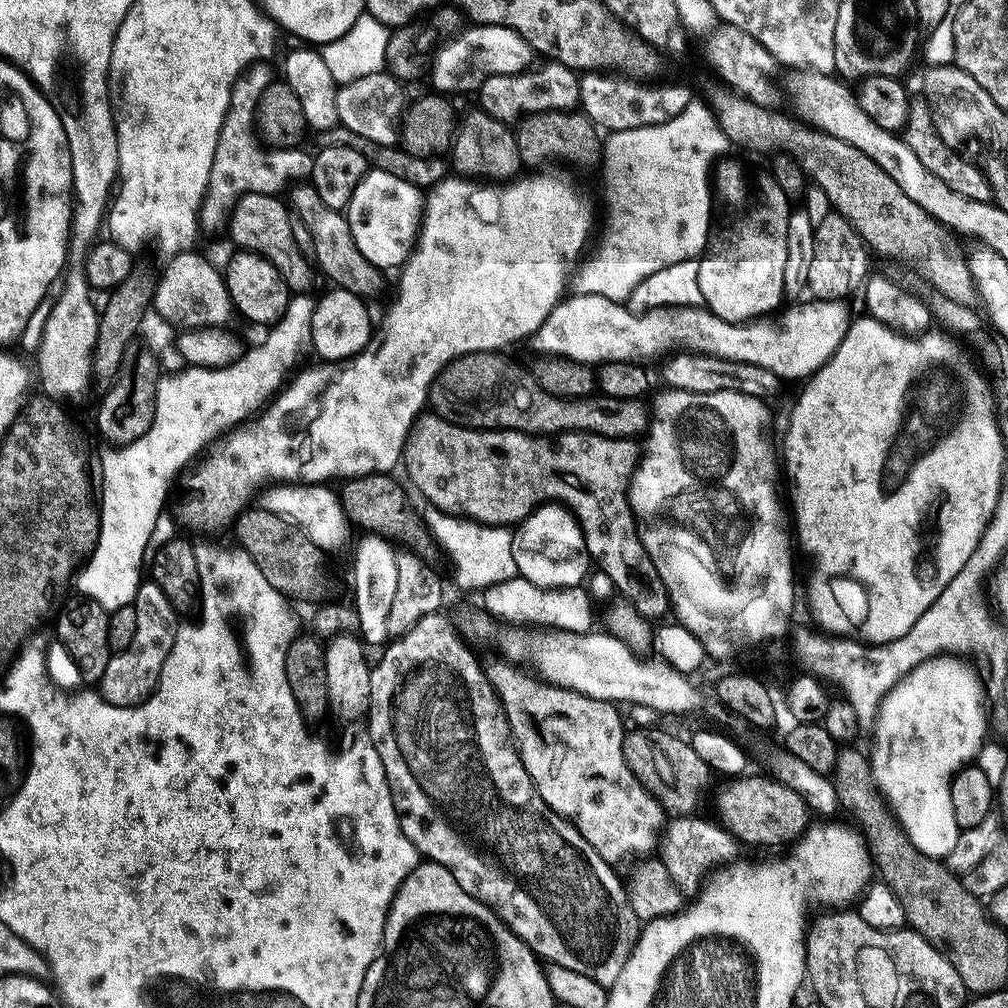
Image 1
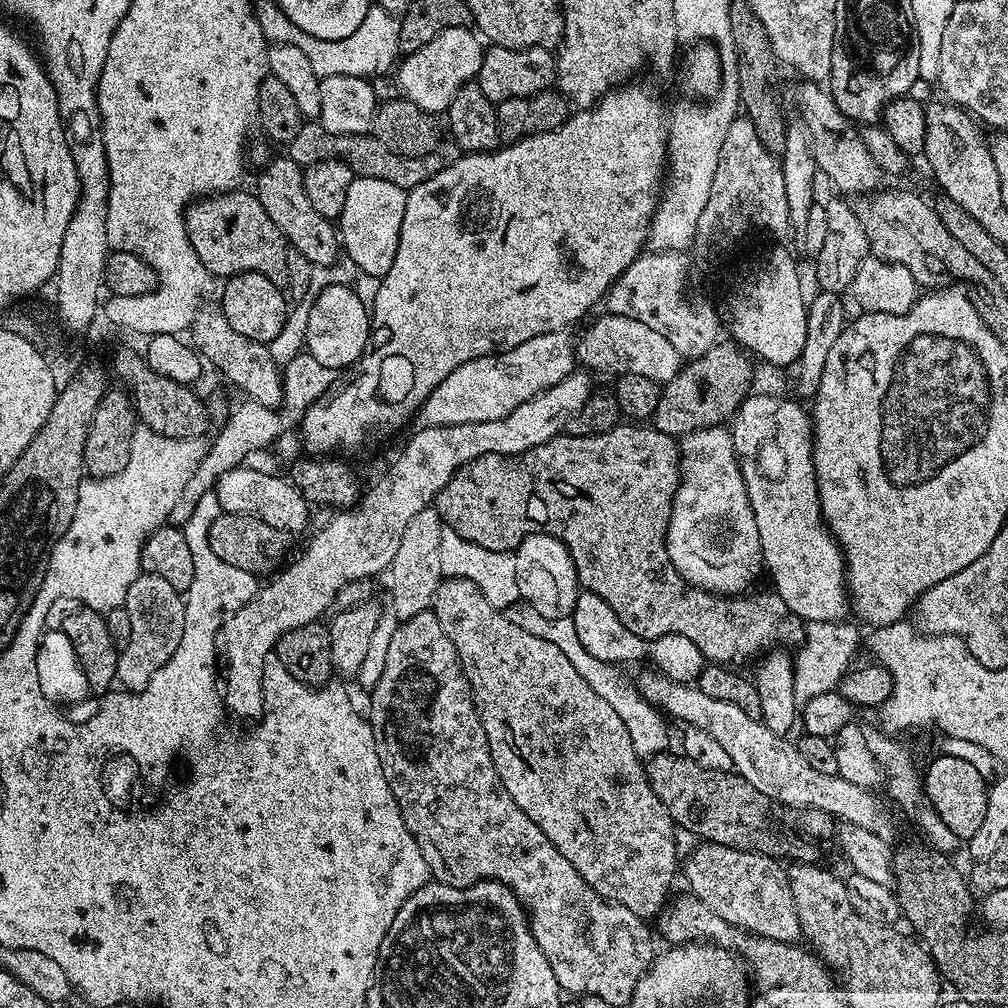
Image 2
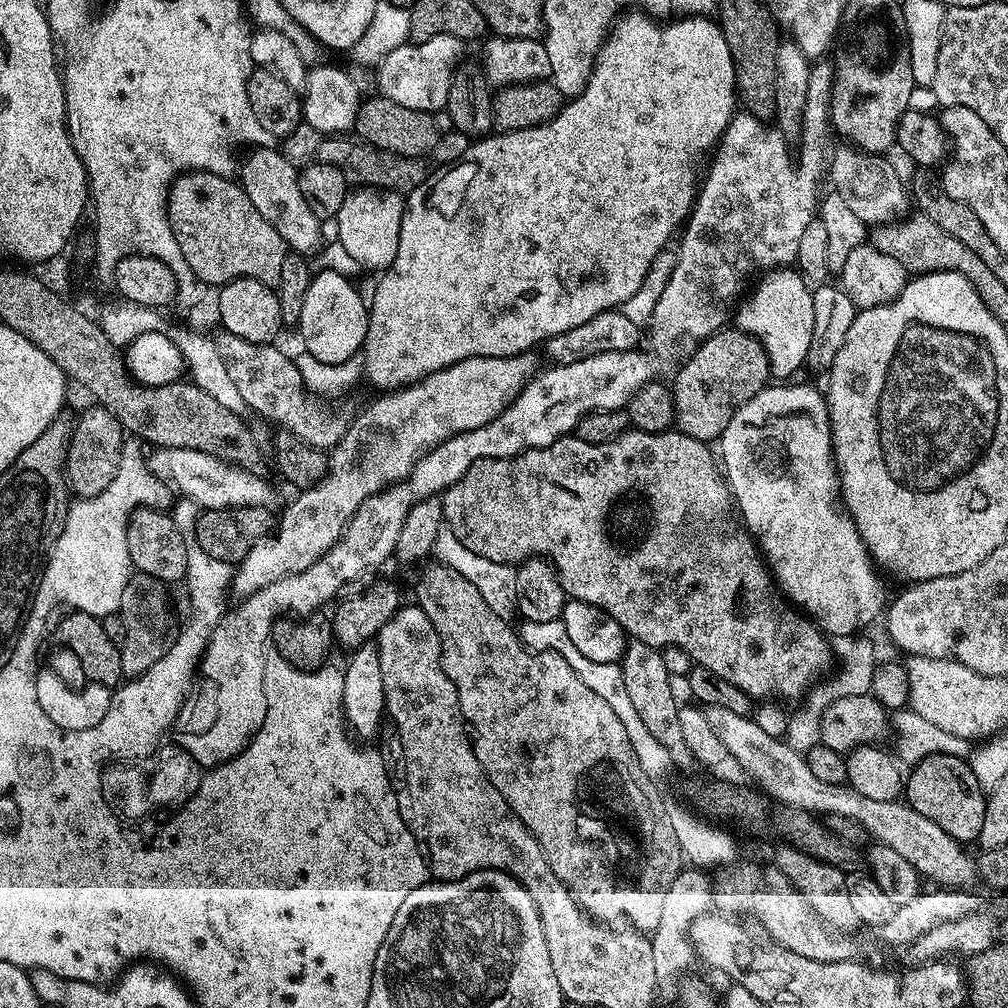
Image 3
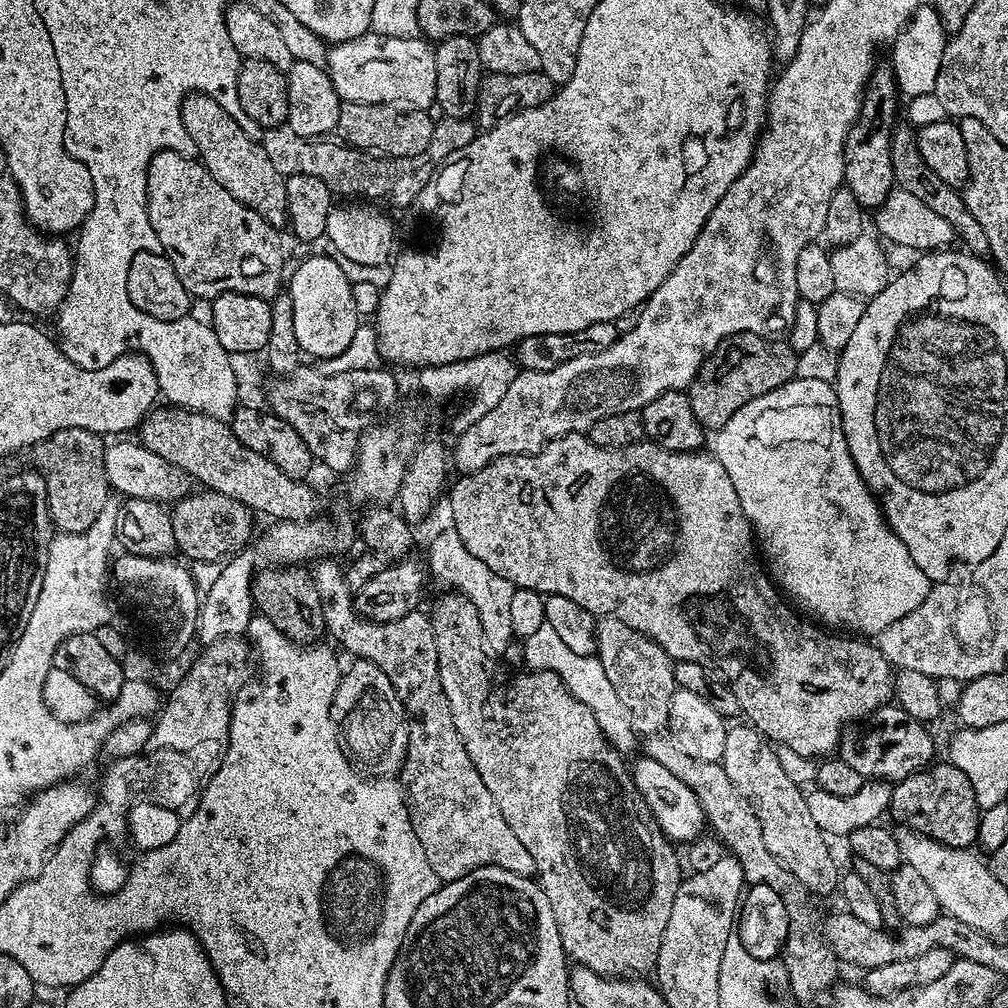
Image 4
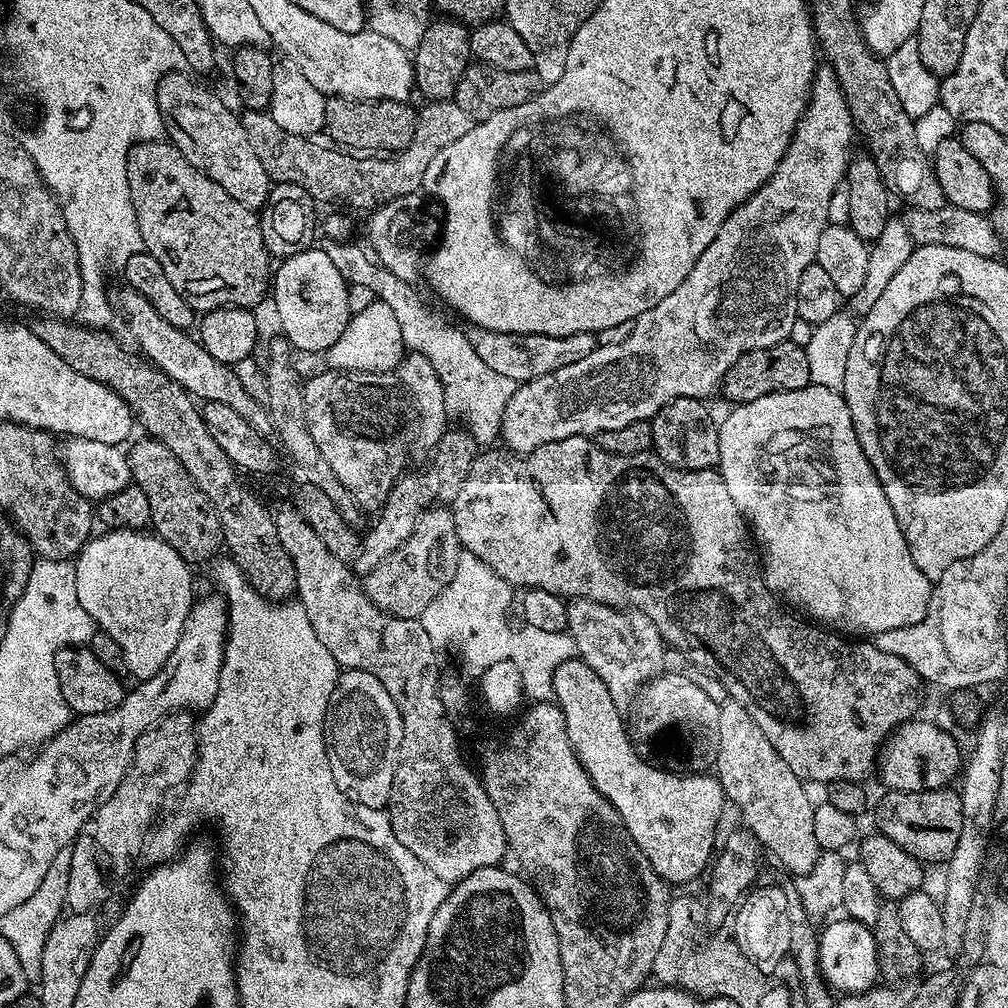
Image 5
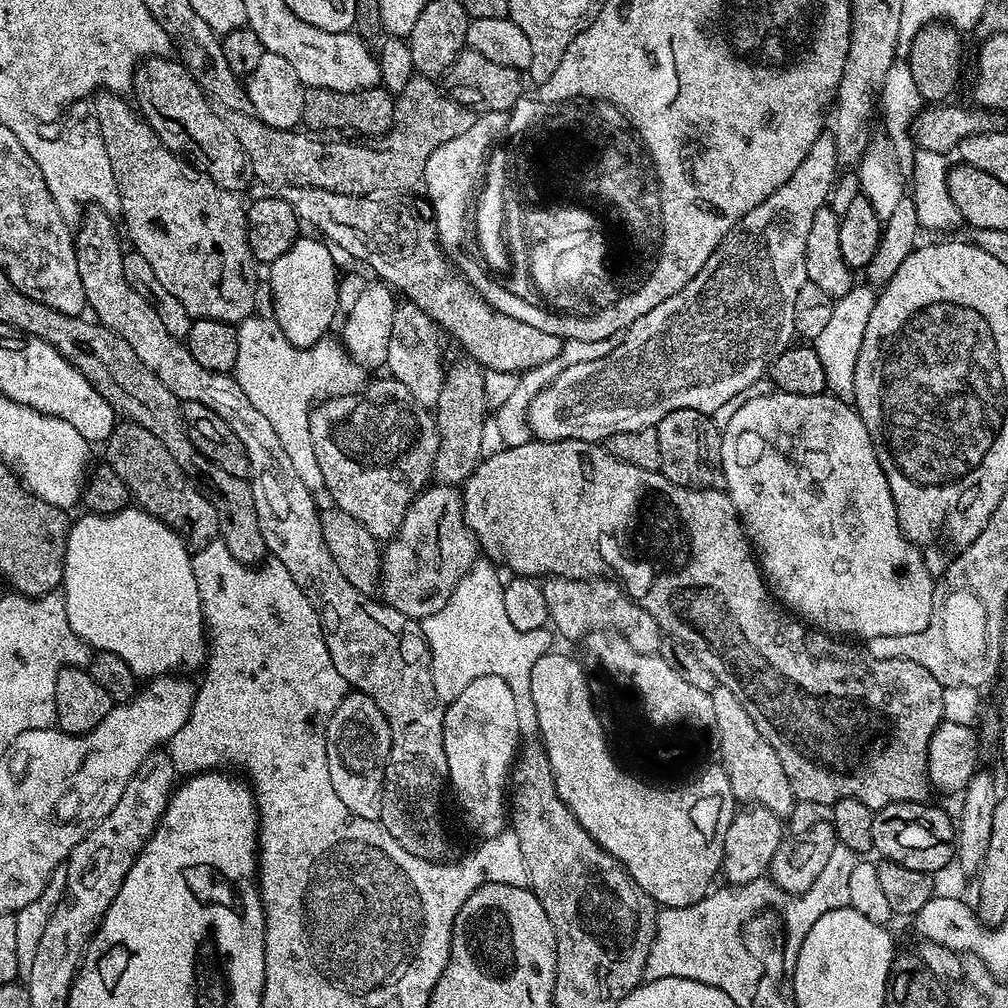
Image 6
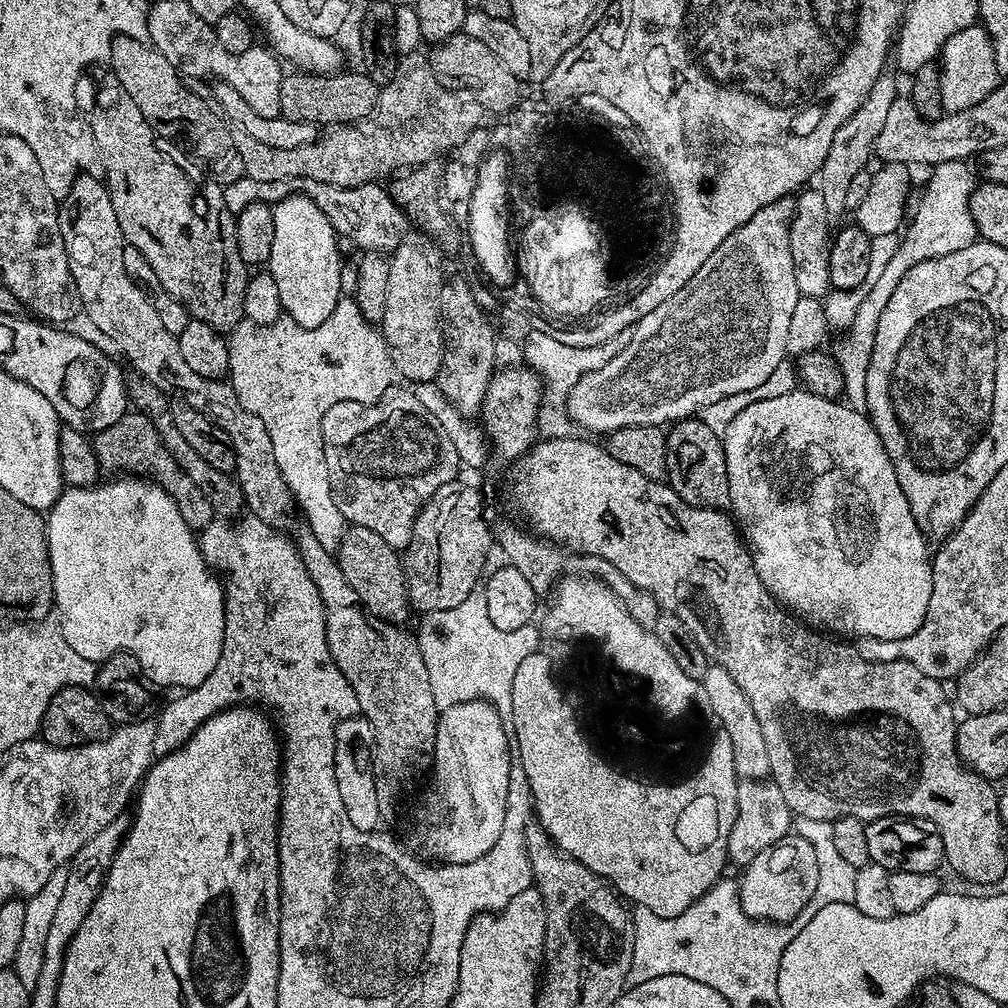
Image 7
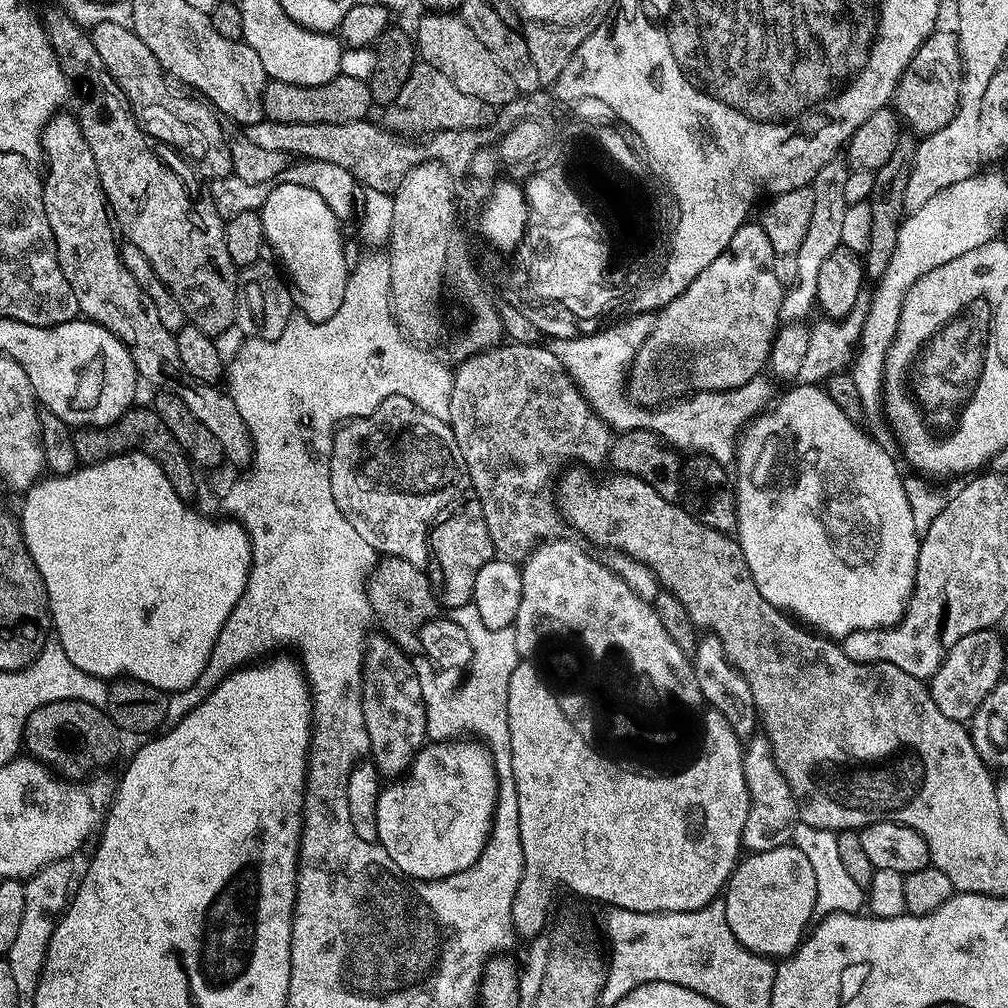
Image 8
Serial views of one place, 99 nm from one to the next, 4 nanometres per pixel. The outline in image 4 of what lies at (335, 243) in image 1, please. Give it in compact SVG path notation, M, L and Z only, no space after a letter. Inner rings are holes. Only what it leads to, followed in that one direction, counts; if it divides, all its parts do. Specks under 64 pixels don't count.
M189 92L180 107L180 117L186 126L186 134L190 134L192 147L204 169L213 176L238 202L250 206L273 228L280 230L289 223L288 203L286 202L286 179L270 162L263 143L253 138L238 126L234 118L214 98L201 92Z

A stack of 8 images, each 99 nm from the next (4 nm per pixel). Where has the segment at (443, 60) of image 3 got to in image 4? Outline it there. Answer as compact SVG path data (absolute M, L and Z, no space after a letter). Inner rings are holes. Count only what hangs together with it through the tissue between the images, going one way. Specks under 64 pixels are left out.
M369 30L364 36L331 45L326 71L341 101L349 104L406 104L431 109L436 103L436 50L427 39L390 38Z

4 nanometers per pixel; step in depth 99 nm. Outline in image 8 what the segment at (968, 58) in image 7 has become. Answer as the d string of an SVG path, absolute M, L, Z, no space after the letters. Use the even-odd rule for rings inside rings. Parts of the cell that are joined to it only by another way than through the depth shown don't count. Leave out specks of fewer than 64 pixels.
M934 31L924 39L900 76L894 97L895 111L907 127L909 124L921 137L930 136L955 118L960 107L961 83L962 57L957 33Z

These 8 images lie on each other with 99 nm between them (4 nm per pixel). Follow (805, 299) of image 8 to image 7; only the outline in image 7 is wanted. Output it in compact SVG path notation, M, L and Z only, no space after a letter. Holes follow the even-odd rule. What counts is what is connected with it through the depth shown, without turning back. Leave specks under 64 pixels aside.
M882 74L876 79L874 86L870 86L858 108L842 122L842 126L838 126L838 132L834 134L834 142L830 142L830 150L818 173L818 181L820 180L818 190L822 194L823 201L826 202L829 217L845 215L844 203L850 181L854 178L854 174L865 171L869 167L868 159L870 161L873 159L878 130L882 130L886 113L890 110L890 102L894 102L898 95L896 80L888 75Z

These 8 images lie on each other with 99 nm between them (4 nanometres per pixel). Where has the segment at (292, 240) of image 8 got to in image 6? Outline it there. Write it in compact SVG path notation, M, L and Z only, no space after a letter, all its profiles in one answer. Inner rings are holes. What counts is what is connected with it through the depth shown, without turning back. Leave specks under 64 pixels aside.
M297 238L267 269L268 280L272 283L272 308L276 324L299 348L309 348L329 335L328 327L336 320L336 303L340 292L336 289L338 269L330 250L323 239L304 240Z

